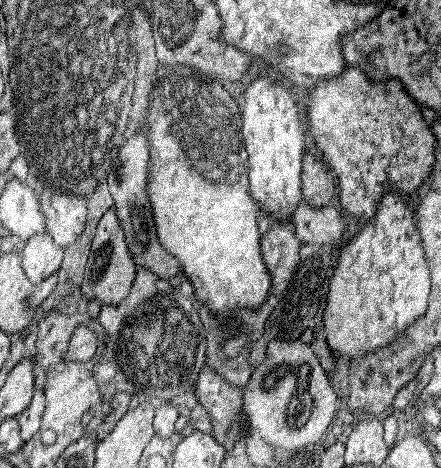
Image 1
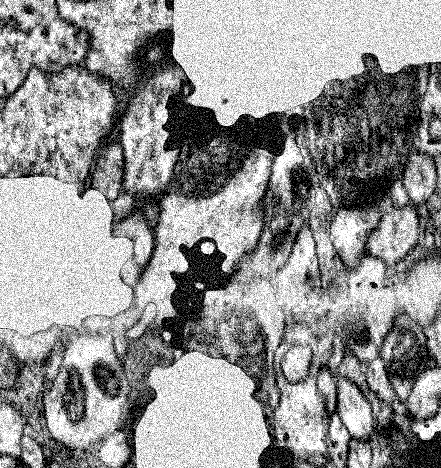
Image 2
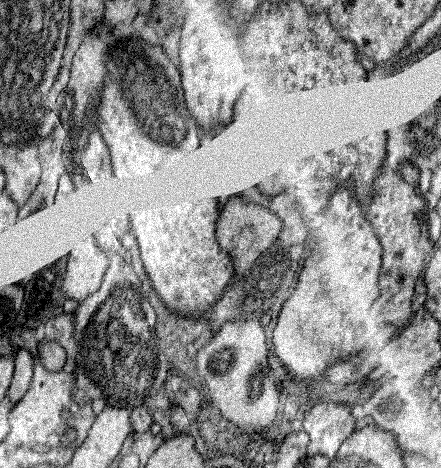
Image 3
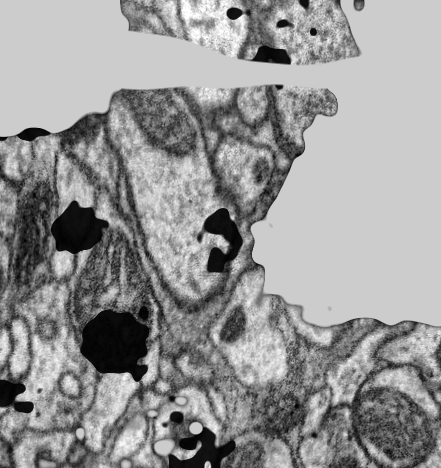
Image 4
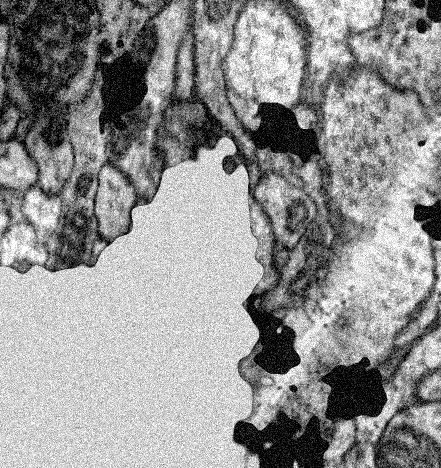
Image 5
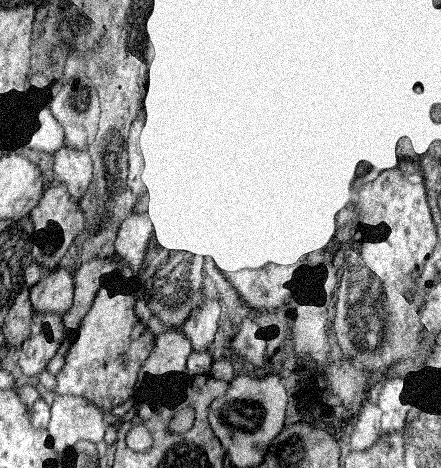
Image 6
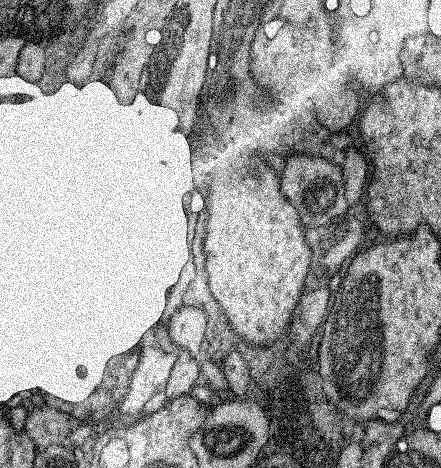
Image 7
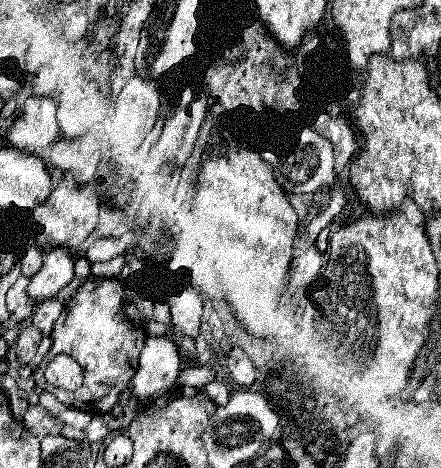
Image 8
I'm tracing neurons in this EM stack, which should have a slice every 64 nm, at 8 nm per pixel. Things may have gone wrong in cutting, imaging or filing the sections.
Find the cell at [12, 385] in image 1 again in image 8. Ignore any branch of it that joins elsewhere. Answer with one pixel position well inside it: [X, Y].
[59, 267]

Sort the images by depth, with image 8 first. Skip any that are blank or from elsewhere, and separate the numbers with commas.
8, 7, 6, 5, 4, 3, 2, 1

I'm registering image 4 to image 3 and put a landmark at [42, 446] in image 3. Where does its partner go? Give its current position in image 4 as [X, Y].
[50, 415]

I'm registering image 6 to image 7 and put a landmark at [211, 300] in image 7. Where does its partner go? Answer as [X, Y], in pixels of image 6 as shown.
[220, 278]

